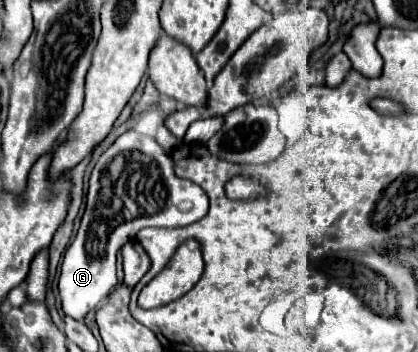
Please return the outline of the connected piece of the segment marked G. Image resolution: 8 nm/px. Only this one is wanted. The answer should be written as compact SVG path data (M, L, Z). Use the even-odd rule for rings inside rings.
M128 131L108 147L92 175L86 195L86 211L80 221L80 229L64 253L62 275L58 281L62 311L82 321L88 311L102 303L116 281L116 253L118 249L136 237L144 227L186 227L200 221L208 213L206 193L192 181L180 179L174 173L170 153L162 149L154 139ZM114 159L124 159L122 175L112 171ZM148 191L148 193L146 193ZM154 191L154 193L150 193Z

